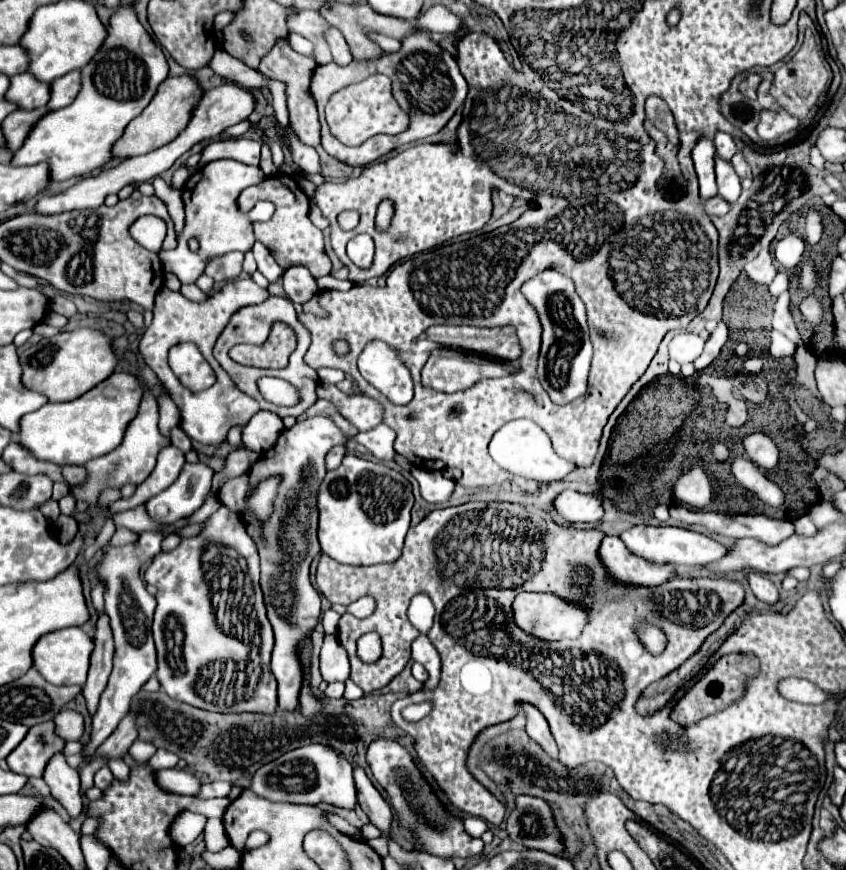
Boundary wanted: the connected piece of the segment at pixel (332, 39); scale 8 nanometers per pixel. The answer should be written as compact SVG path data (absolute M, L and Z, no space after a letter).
M328 28L324 32L324 38L332 50L332 58L336 64L348 64L352 58L350 58L350 52L348 52L348 46L346 46L346 40L342 38L342 34L338 34L336 28Z

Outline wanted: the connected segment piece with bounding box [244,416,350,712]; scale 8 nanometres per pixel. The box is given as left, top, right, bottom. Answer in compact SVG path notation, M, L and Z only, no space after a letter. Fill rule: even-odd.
M312 416L296 422L292 428L280 432L276 444L260 454L256 464L250 468L250 482L256 486L262 478L272 474L282 474L282 484L278 490L278 498L274 504L274 516L270 522L260 526L254 518L244 516L244 524L250 530L252 538L258 542L262 576L260 586L264 592L268 620L274 628L274 650L272 650L272 674L278 680L278 708L282 712L294 712L298 706L298 690L302 684L300 662L296 658L296 646L302 638L310 636L316 622L320 620L320 596L312 588L308 570L312 558L320 554L320 544L316 538L318 524L318 508L316 494L318 486L326 474L324 456L336 444L346 444L350 438L324 416ZM266 536L266 542L262 540Z

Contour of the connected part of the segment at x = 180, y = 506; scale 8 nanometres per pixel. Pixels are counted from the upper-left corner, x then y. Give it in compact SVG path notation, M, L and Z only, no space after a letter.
M186 462L172 486L146 502L148 514L162 524L174 524L180 518L194 514L210 492L214 470L202 462Z

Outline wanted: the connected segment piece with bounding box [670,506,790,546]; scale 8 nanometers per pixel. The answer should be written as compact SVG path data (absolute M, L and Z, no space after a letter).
M672 506L670 518L680 524L702 524L710 532L730 538L754 538L768 546L780 544L790 536L788 520L772 520L764 514L734 514L734 512L704 512L688 510L688 506Z

